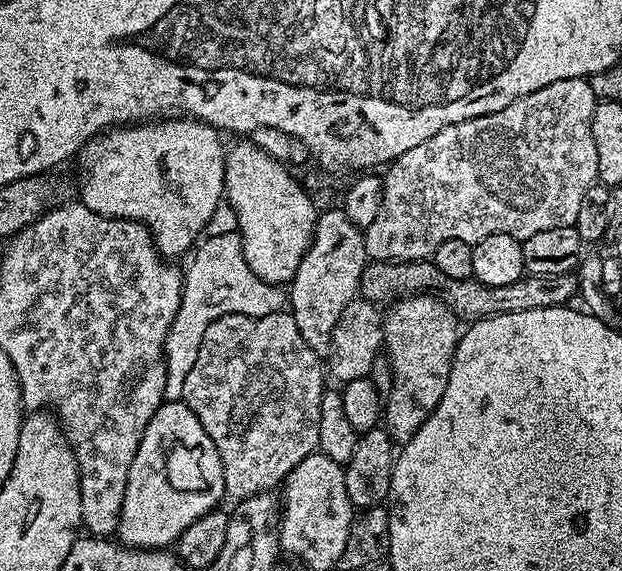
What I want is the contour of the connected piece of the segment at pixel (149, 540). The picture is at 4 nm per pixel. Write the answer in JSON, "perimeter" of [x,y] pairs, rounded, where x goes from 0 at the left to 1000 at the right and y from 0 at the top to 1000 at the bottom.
{"perimeter":[[[264,702],[246,723],[240,744],[233,744],[233,758],[227,765],[227,779],[220,779],[214,814],[207,814],[201,877],[195,884],[191,900],[190,949],[201,958],[225,961],[273,960],[286,953],[291,933],[297,933],[297,926],[304,926],[310,912],[330,905],[330,898],[347,893],[357,883],[352,881],[357,874],[362,874],[359,823],[355,800],[349,793],[349,779],[336,772],[336,758],[330,758],[330,744],[317,737],[310,716],[304,716],[299,706]]]}

